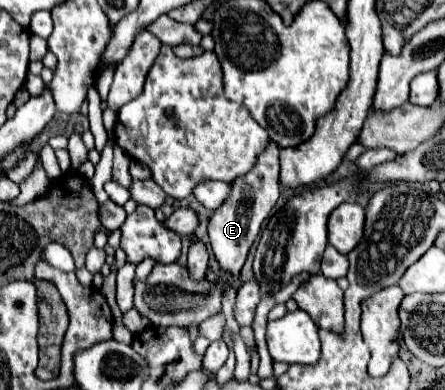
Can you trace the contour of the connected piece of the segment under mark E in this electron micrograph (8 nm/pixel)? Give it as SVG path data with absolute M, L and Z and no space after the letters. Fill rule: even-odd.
M270 143L266 153L262 153L258 157L256 167L248 175L242 175L232 181L232 195L224 201L224 207L216 209L214 215L210 217L208 235L210 235L212 253L214 253L220 269L230 277L236 277L240 273L240 269L246 261L246 255L248 255L256 235L260 233L262 221L268 217L270 209L276 205L276 201L280 197L278 153L280 153L280 147L276 143Z

